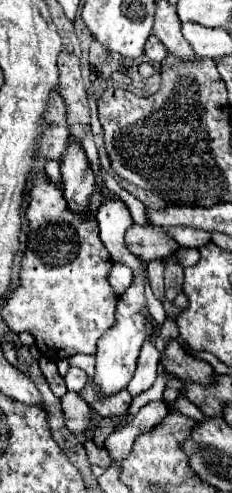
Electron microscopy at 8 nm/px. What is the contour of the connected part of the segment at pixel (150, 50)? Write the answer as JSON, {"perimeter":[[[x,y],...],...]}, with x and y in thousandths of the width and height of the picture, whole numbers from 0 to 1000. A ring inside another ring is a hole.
{"perimeter":[[[655,69],[621,93],[621,114],[647,122],[647,126],[698,126],[716,118],[716,97],[707,89]]]}

